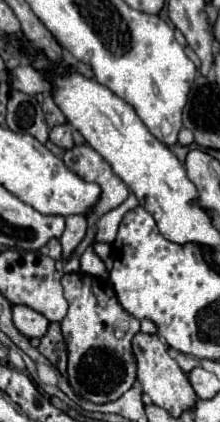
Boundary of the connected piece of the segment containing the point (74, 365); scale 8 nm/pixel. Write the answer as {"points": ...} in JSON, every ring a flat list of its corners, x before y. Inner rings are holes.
{"points":[[77,271,63,275,61,283,65,299,69,303,69,311,61,321,69,351,69,385,79,397,93,403,115,401,137,379,131,339,135,333,139,333,139,321,119,305,115,291,107,279]]}

